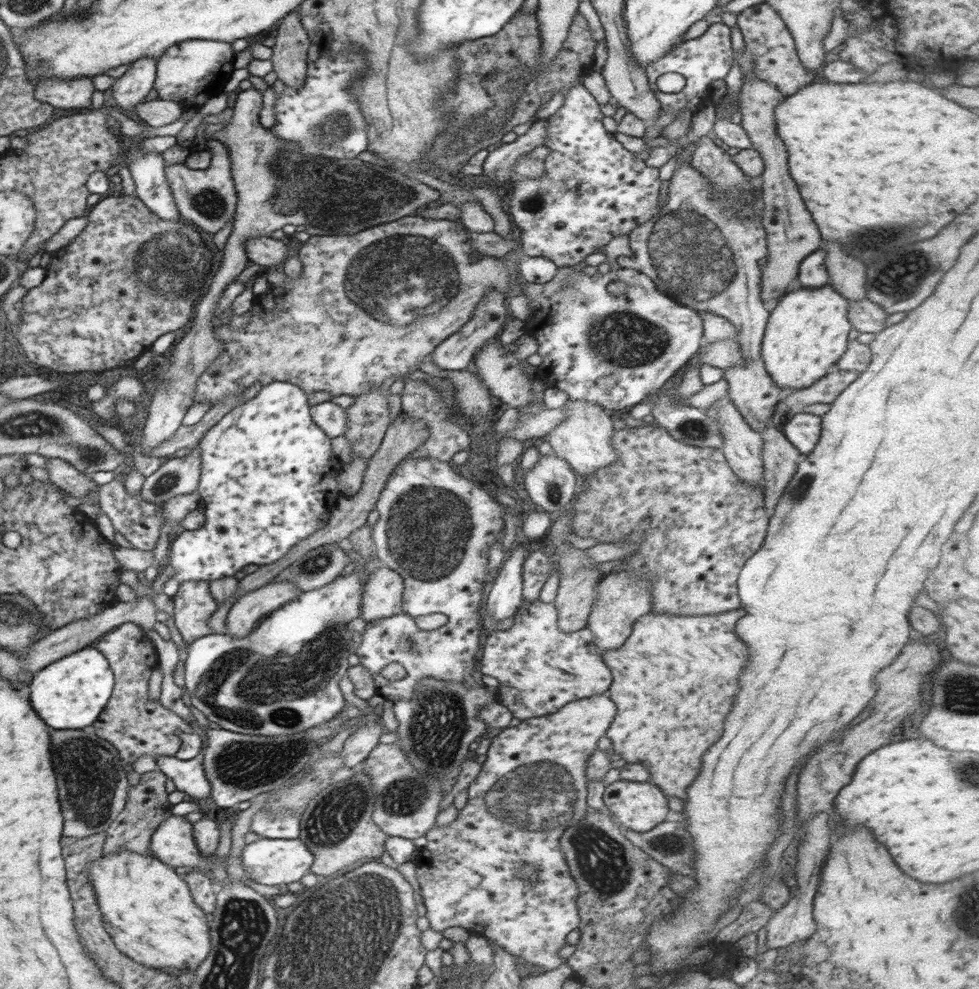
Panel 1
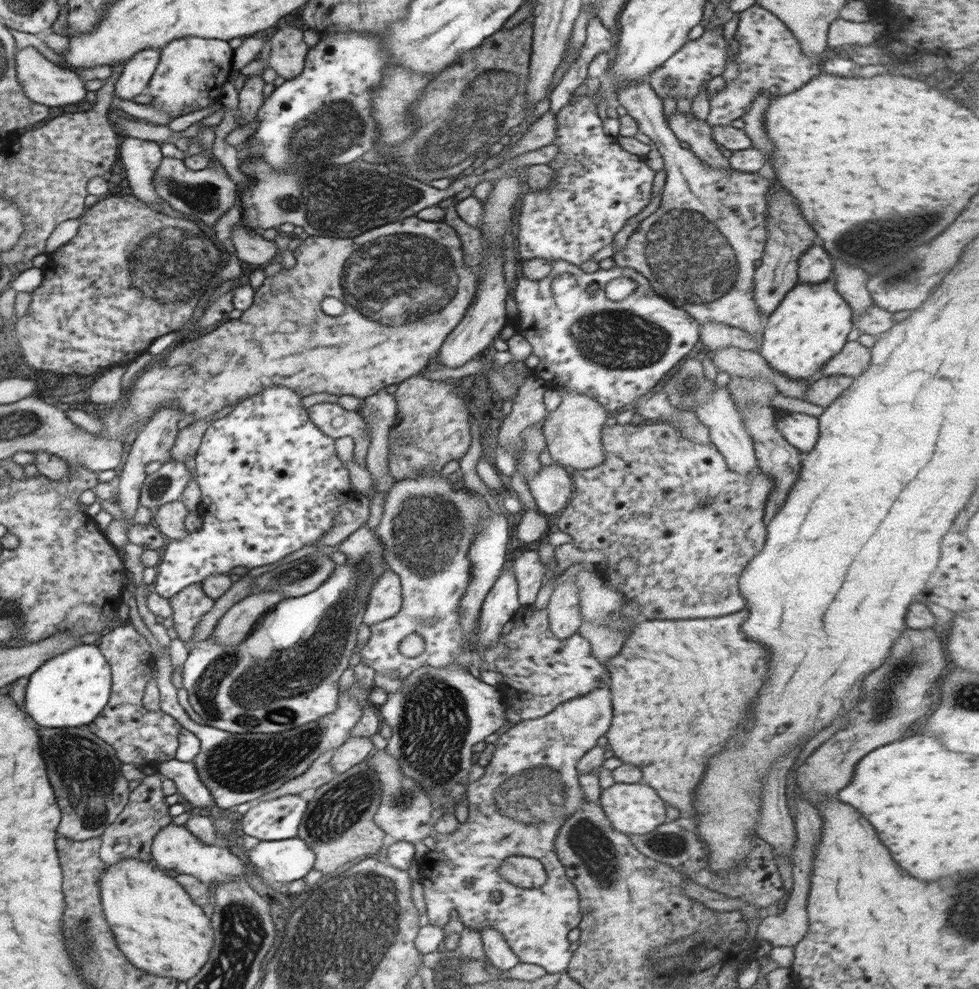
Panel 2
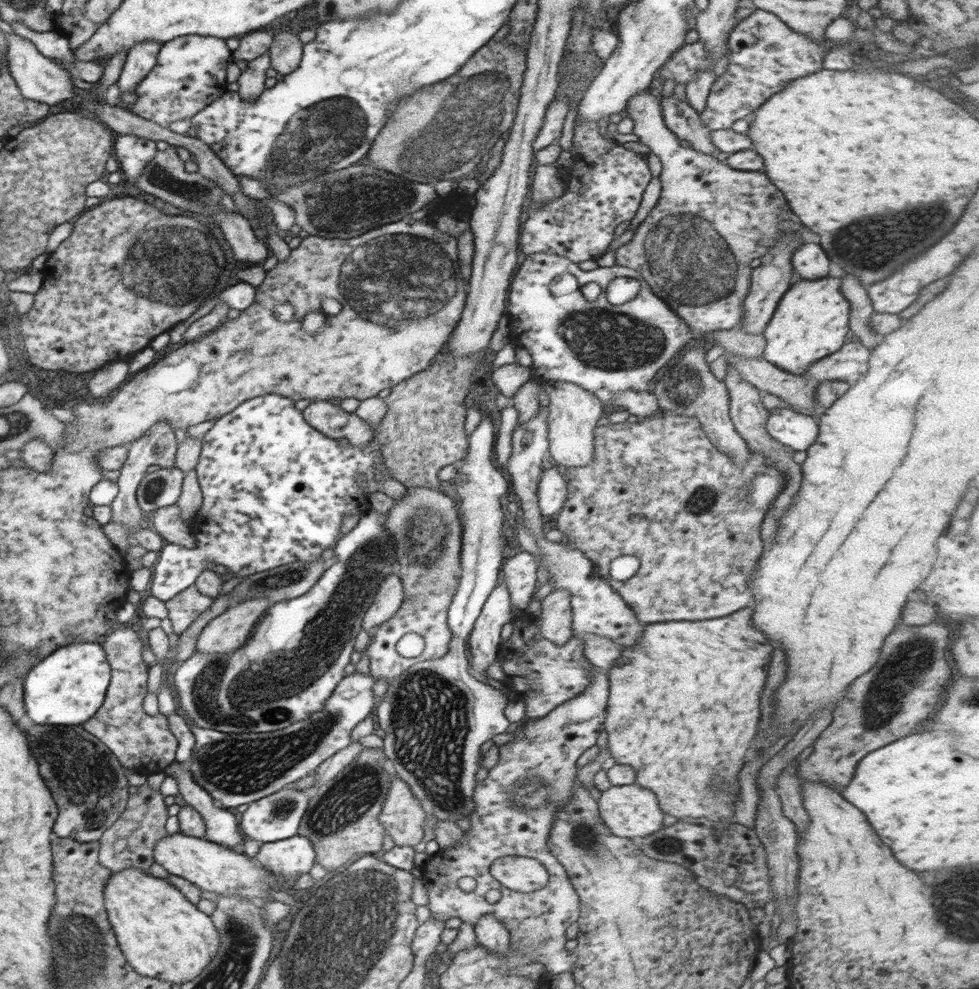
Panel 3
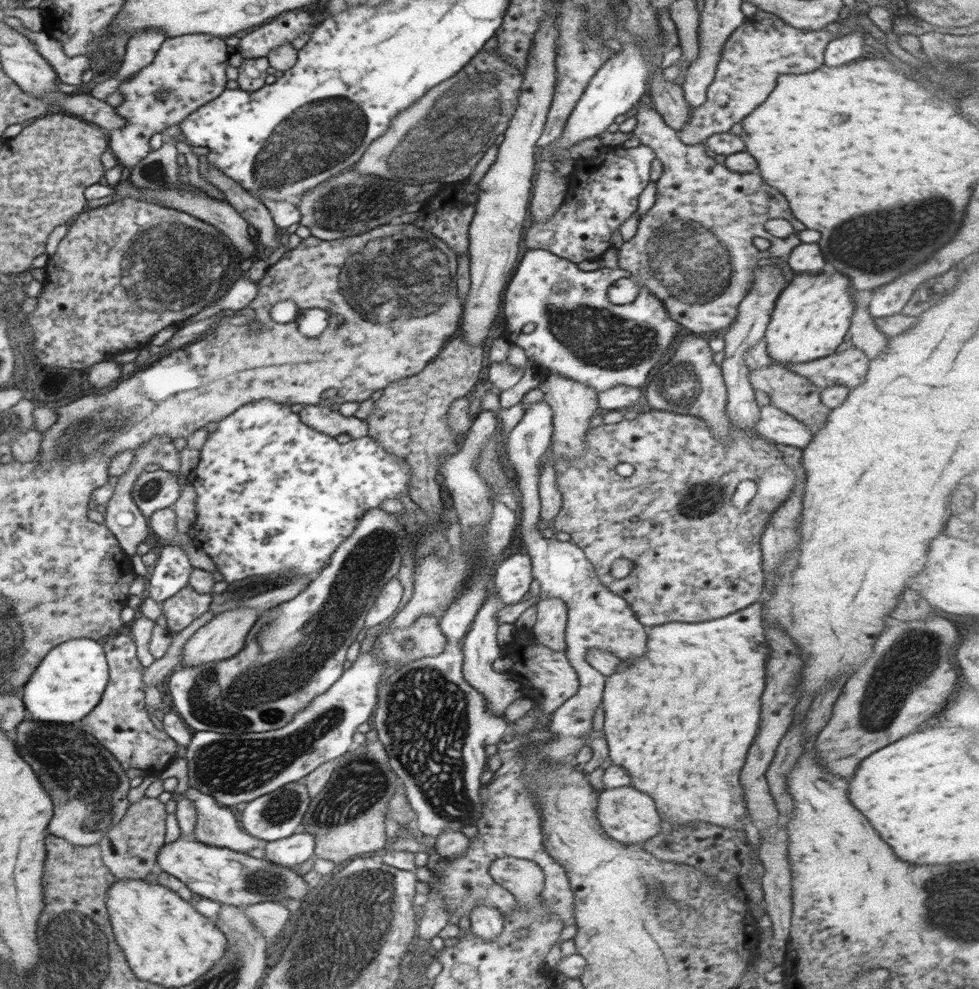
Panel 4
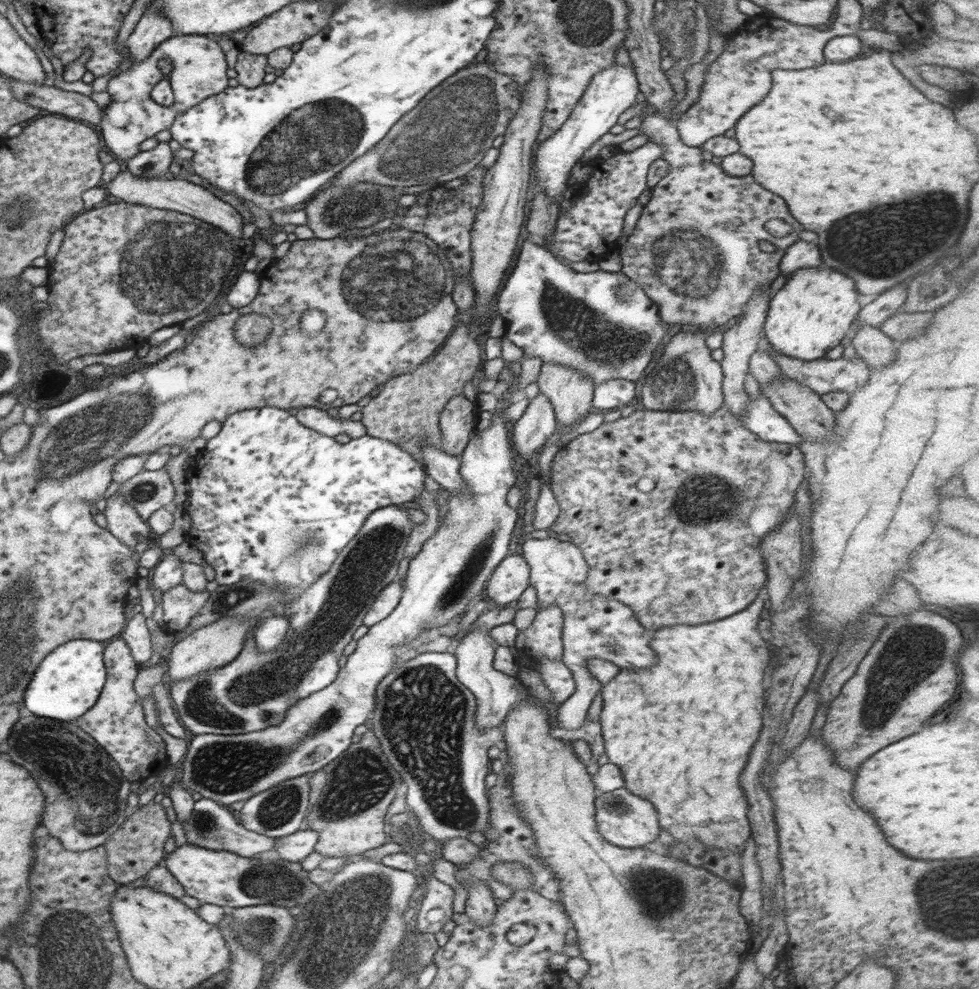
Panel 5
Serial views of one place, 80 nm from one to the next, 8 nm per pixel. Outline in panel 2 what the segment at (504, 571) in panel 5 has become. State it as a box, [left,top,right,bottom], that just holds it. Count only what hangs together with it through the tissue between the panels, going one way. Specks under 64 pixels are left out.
[511,548,546,606]

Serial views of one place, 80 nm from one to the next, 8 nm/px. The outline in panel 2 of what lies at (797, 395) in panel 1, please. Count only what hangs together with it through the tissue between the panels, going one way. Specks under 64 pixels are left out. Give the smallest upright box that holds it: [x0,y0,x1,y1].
[800,374,853,407]

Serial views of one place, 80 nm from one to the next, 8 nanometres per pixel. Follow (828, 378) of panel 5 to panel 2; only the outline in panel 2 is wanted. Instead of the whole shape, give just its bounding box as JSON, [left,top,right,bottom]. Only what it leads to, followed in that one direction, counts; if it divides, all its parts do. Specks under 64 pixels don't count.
[820,341,871,379]

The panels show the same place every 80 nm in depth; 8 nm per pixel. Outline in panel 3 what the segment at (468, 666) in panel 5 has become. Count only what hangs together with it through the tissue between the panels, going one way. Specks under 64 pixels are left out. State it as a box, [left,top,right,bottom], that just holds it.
[467,581,514,696]

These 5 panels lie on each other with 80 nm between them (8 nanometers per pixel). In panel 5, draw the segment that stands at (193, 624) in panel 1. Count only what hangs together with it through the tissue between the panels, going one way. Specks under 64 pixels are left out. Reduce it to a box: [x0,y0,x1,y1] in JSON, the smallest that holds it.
[162,583,208,631]

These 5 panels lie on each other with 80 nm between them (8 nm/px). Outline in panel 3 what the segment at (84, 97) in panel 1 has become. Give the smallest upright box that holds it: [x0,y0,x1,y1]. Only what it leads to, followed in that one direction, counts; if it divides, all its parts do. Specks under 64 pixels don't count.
[4,32,76,106]

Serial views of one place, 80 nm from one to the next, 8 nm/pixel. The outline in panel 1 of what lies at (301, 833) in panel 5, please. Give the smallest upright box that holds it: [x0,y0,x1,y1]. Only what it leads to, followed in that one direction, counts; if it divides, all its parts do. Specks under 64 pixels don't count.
[241,838,314,884]

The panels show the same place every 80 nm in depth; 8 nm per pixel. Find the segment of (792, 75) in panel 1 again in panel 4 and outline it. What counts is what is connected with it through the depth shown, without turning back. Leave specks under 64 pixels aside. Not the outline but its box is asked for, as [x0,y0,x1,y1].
[679,11,834,145]

